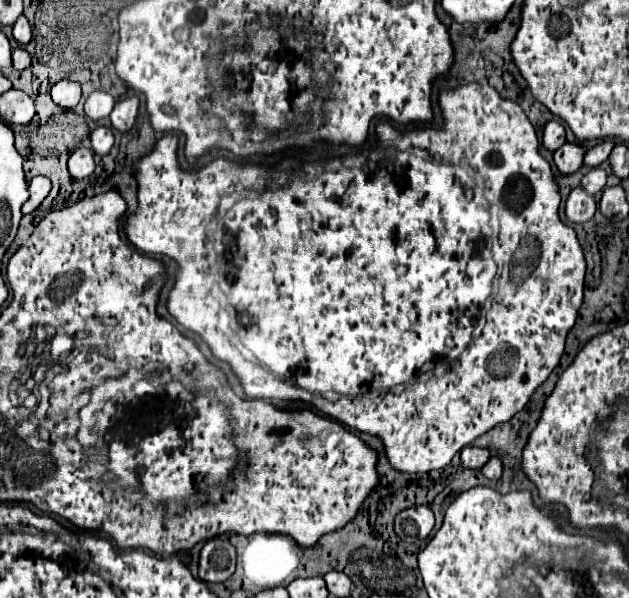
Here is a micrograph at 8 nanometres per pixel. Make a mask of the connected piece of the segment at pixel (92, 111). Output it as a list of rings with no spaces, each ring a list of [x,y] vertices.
[[[93,91],[87,97],[87,101],[85,101],[85,115],[91,121],[105,119],[113,111],[113,105],[115,105],[115,99],[109,93],[105,93],[105,91]]]

